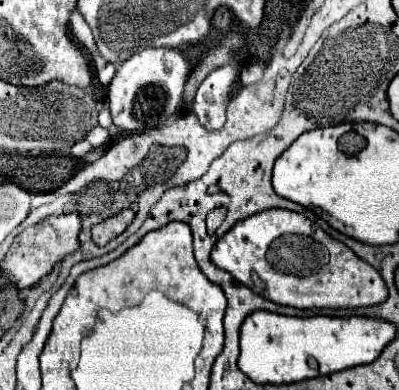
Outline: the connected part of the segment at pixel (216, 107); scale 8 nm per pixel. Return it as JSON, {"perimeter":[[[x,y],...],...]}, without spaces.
{"perimeter":[[[228,64],[228,66],[220,66],[212,70],[206,76],[206,80],[200,84],[192,110],[206,128],[218,130],[224,126],[226,106],[228,106],[232,86],[236,84],[238,76],[240,76],[238,66]]]}

